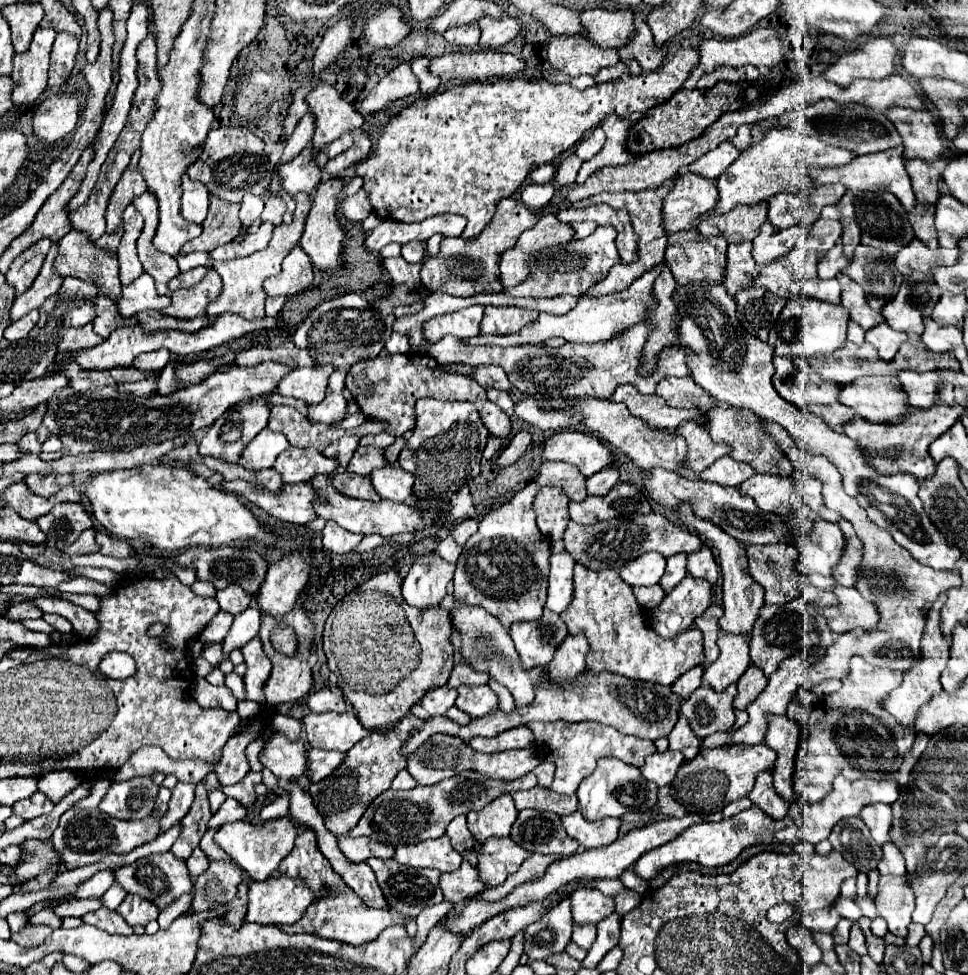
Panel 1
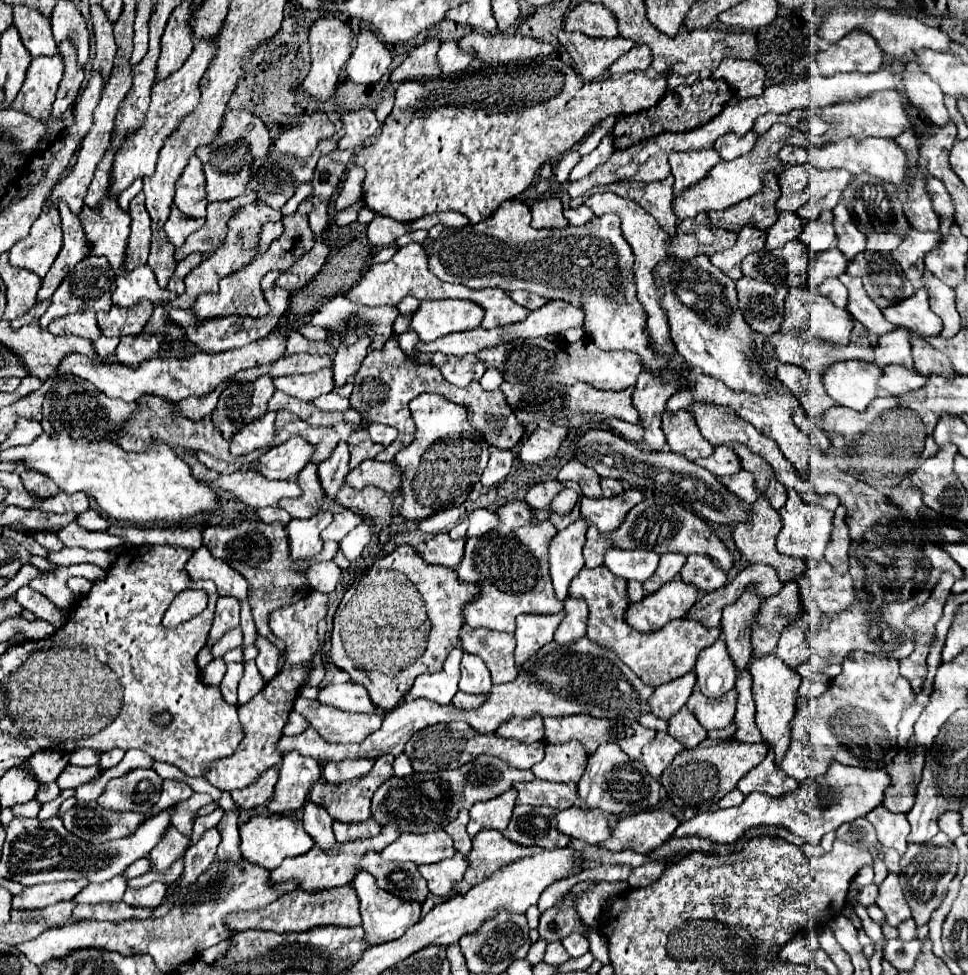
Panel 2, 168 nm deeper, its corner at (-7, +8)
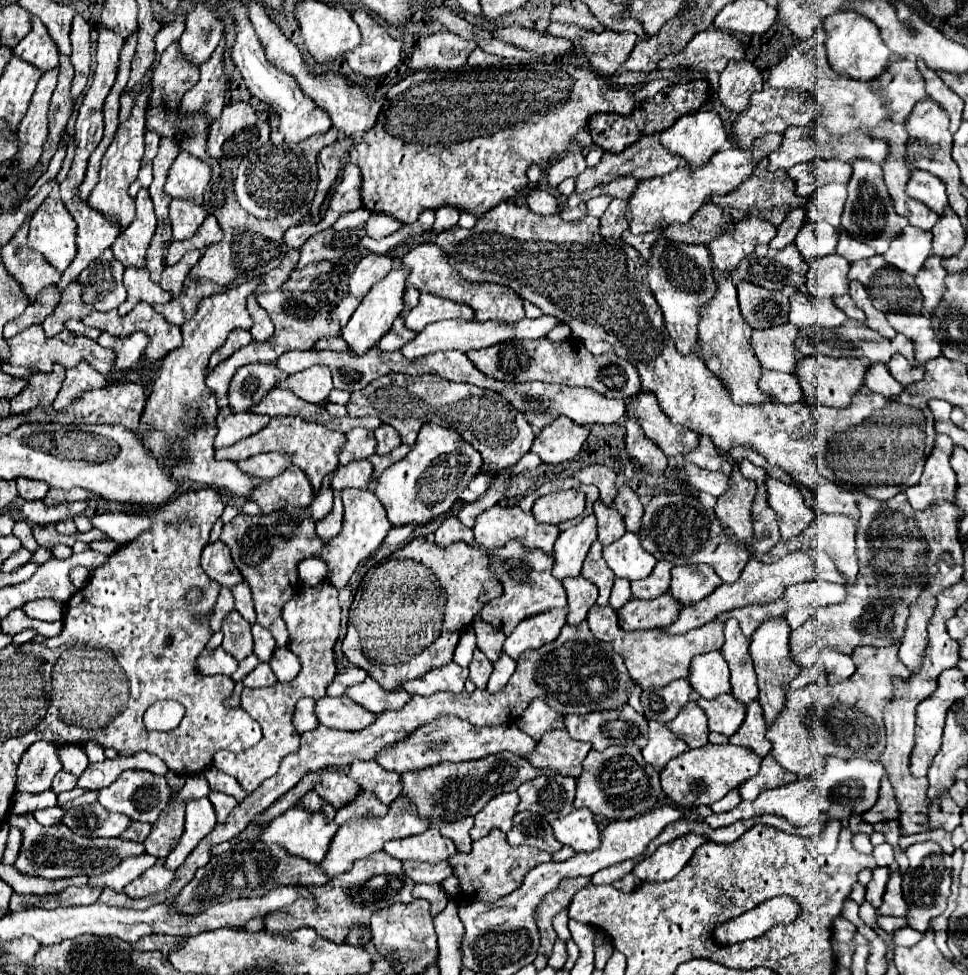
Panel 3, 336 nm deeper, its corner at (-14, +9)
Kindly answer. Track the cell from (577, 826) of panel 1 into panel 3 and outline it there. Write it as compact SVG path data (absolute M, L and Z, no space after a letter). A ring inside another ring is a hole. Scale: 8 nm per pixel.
M586 808L572 810L568 816L552 822L554 836L558 842L572 846L576 852L590 852L600 846L600 828L594 814Z

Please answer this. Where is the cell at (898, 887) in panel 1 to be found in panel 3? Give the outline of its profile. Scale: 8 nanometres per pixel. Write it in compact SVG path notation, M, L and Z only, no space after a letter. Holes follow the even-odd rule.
M892 872L890 880L886 884L886 892L882 898L882 908L878 908L878 912L882 912L884 916L906 916L908 908L902 896L902 876L900 872Z

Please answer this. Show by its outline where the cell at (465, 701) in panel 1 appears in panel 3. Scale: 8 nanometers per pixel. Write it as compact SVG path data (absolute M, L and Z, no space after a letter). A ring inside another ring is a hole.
M474 650L474 658L472 658L468 670L470 670L470 680L476 684L476 688L480 688L480 690L486 688L486 682L492 674L492 664L480 650Z

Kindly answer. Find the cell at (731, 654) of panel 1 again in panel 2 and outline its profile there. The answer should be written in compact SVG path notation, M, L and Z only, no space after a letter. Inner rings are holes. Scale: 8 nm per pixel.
M719 637L711 647L705 647L693 667L697 675L697 687L707 697L725 695L729 689L735 687L737 671L729 659L727 647L723 637Z

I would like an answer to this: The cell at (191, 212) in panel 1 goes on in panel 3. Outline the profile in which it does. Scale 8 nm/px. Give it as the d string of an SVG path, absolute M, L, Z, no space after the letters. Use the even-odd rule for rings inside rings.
M180 152L170 168L166 194L178 200L190 200L198 206L204 202L204 190L210 182L212 168L190 152Z

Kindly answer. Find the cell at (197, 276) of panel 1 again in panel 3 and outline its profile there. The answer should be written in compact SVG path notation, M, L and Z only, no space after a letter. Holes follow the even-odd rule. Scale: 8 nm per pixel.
M192 250L192 252L188 252L188 254L184 254L184 258L182 258L178 264L166 266L164 272L162 272L162 282L160 282L160 286L162 286L164 290L170 290L174 296L178 296L178 294L182 292L182 288L184 288L184 280L186 280L186 276L188 276L190 268L198 262L198 258L200 258L200 252L198 252L198 250Z

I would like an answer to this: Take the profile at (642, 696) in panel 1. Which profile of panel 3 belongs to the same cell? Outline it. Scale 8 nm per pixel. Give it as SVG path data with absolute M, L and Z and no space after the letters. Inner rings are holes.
M582 622L580 626L564 626L560 636L538 648L538 650L528 650L524 658L518 658L516 672L508 680L508 684L498 692L498 694L488 694L486 690L474 690L472 694L462 692L462 694L450 694L450 692L436 692L432 696L412 696L410 702L398 710L398 712L384 712L378 716L374 724L370 724L364 730L358 732L340 732L332 730L326 726L318 726L310 732L302 734L300 742L300 752L290 754L282 760L280 770L276 776L268 778L268 782L262 782L258 790L254 790L242 804L238 804L238 810L230 812L230 818L226 820L224 826L216 824L216 828L200 840L200 844L190 852L186 862L176 870L174 882L162 892L154 894L154 898L142 898L142 900L132 900L126 898L124 892L116 894L114 890L102 890L100 902L108 906L118 906L118 908L132 908L132 910L146 910L150 906L162 904L170 898L174 898L192 878L196 868L206 866L210 860L210 846L216 842L232 840L238 836L246 824L264 812L276 798L280 798L284 792L288 792L304 772L312 770L324 770L324 768L346 768L350 766L352 760L376 760L378 752L392 748L400 740L404 740L408 734L412 734L416 728L434 722L440 716L460 716L462 720L468 720L472 726L502 726L502 724L514 724L518 716L528 708L528 704L534 698L544 700L552 710L560 714L590 714L598 710L614 710L624 704L628 704L628 694L636 686L636 682L628 676L628 670L624 666L624 660L614 652L614 648L606 642L596 640L590 634L588 622ZM556 650L556 654L554 654ZM508 714L508 718L506 718Z

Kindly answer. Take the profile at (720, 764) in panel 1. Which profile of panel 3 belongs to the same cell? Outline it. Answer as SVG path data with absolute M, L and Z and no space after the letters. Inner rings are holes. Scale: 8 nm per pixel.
M706 744L704 748L686 750L684 754L672 758L662 770L662 790L678 804L678 806L712 806L720 798L724 798L732 788L738 788L744 780L752 778L760 770L762 758L752 754L750 748L742 746L720 746Z

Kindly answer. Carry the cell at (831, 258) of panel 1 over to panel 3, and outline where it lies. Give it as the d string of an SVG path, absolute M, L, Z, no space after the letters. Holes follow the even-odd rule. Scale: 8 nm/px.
M828 254L810 264L808 292L816 298L834 298L848 292L850 264L840 254Z

